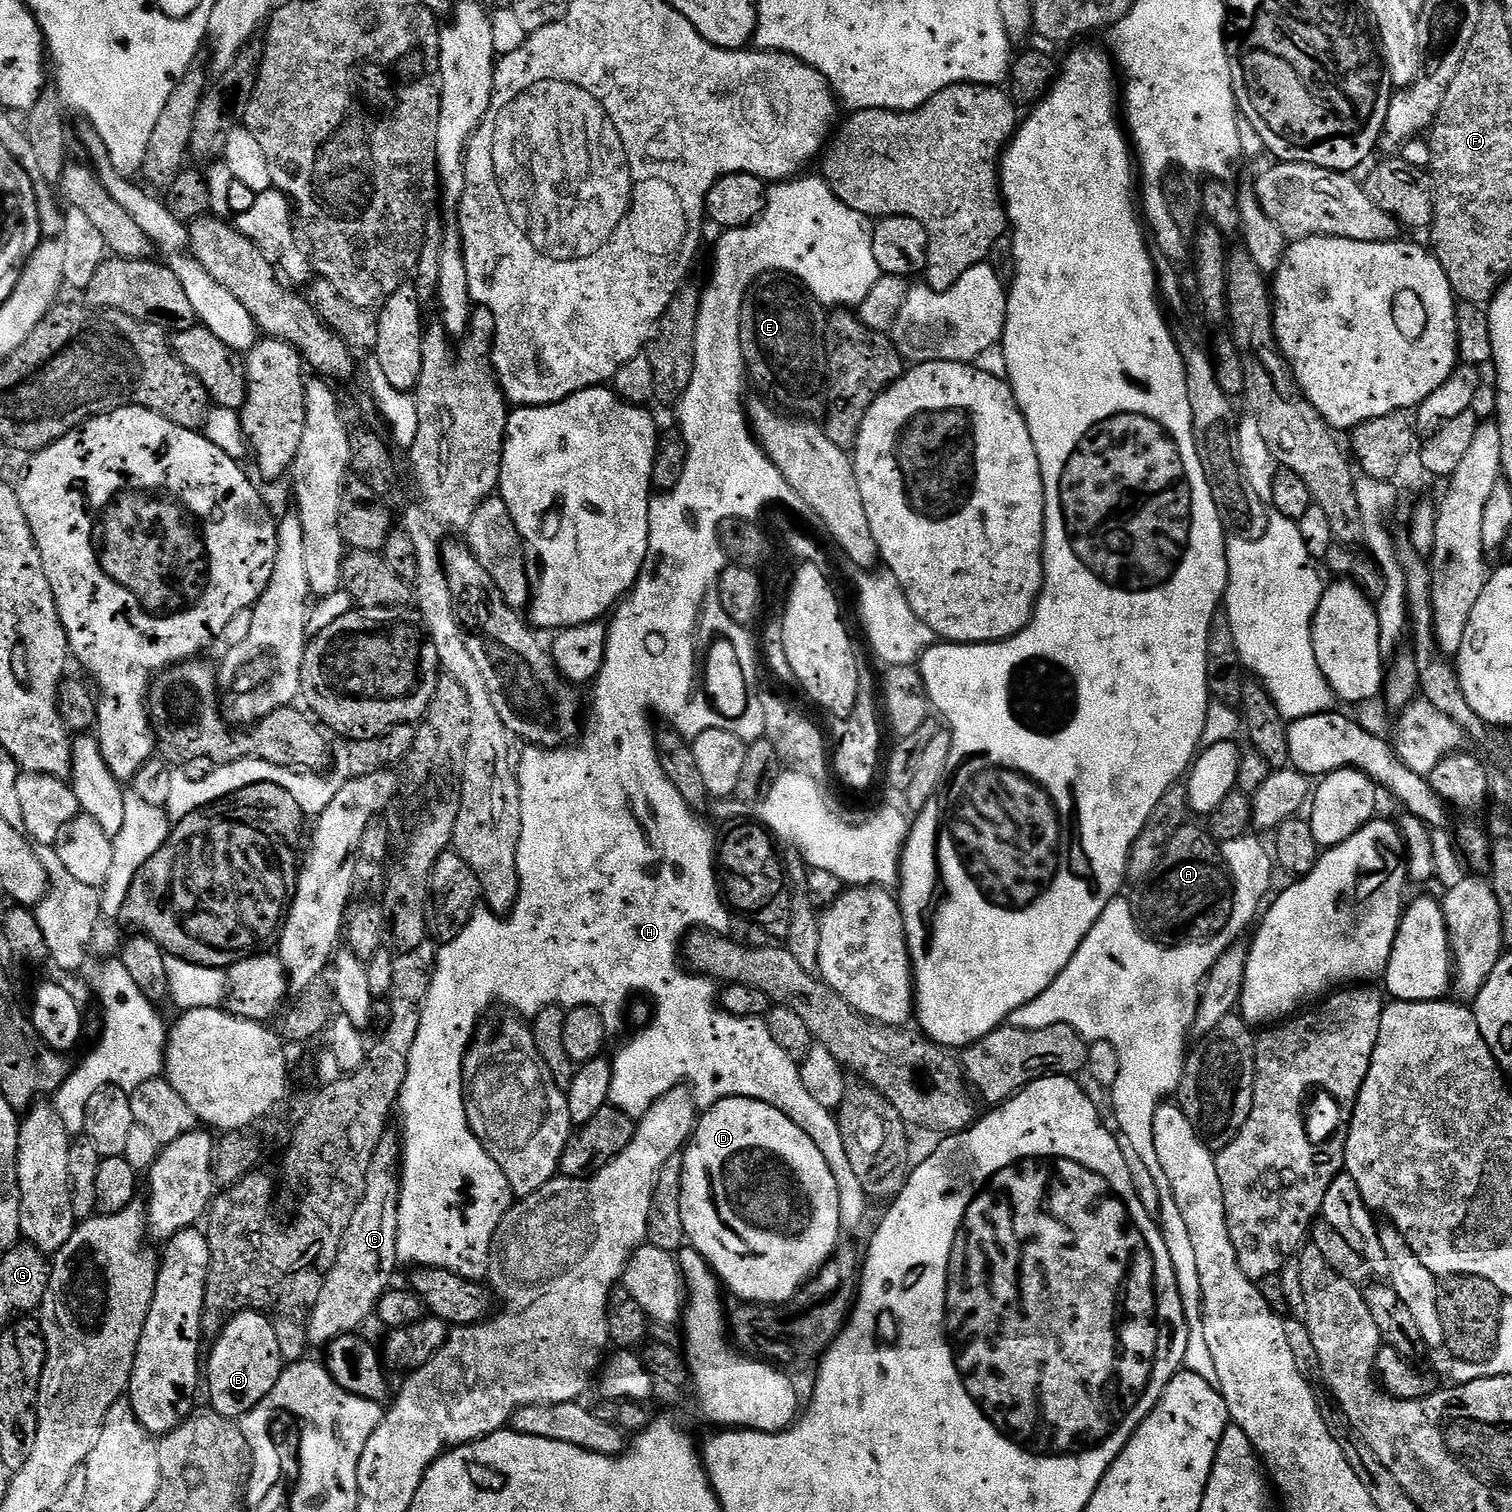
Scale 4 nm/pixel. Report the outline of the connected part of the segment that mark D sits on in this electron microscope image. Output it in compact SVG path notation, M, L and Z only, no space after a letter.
M726 1098L707 1109L708 1113L701 1115L696 1121L696 1131L692 1139L683 1149L684 1169L682 1170L682 1226L687 1243L695 1248L706 1261L709 1268L716 1273L717 1280L725 1289L728 1288L737 1296L737 1301L750 1304L767 1304L769 1306L784 1306L798 1295L800 1289L823 1268L831 1259L841 1243L842 1225L838 1210L838 1182L834 1182L834 1174L830 1174L830 1166L826 1166L826 1158L822 1158L822 1150L805 1132L782 1110L774 1110L766 1102L758 1102L754 1098Z

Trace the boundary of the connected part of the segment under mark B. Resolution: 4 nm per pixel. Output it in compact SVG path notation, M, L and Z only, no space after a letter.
M239 1312L215 1337L213 1344L216 1345L212 1353L206 1356L206 1392L208 1388L211 1411L219 1416L243 1418L280 1380L282 1361L275 1323L259 1312Z

